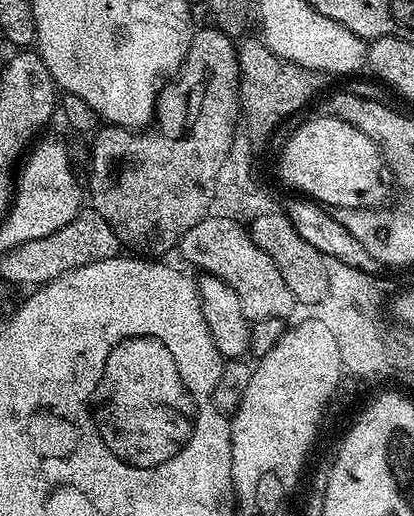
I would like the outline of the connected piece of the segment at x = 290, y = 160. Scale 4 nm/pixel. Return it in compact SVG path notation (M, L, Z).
M330 115L311 117L304 125L299 125L291 133L291 138L283 145L283 154L279 157L279 173L287 185L296 189L296 194L317 201L324 207L337 209L374 209L387 201L385 183L379 181L379 165L384 161L383 154L353 123L345 123Z

